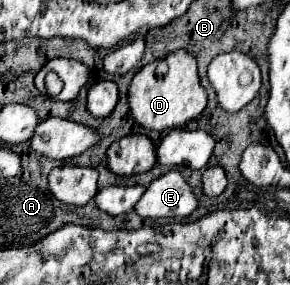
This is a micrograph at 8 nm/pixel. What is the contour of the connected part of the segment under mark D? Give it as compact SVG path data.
M184 48L174 50L166 56L166 62L168 62L166 78L156 78L158 62L150 62L134 76L130 86L130 112L134 120L146 130L164 132L168 128L178 126L184 128L190 120L204 112L208 102L208 92L200 86L198 60L190 50Z

